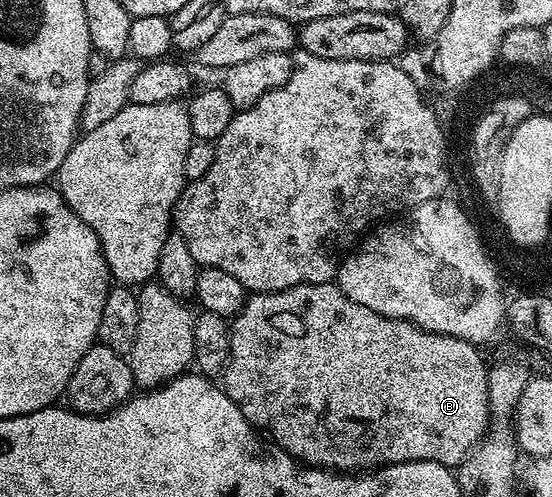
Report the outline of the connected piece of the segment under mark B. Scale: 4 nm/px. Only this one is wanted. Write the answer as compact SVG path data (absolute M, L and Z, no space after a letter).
M332 282L295 286L273 294L253 293L231 319L228 328L228 359L222 371L222 389L226 396L230 396L230 400L234 400L234 404L238 404L242 416L246 416L251 426L255 426L261 435L267 436L280 449L306 466L333 472L371 472L381 466L393 466L399 462L437 462L449 468L459 468L490 429L488 366L476 350L479 349L475 342L436 334L412 322L379 315L378 312L355 303Z

